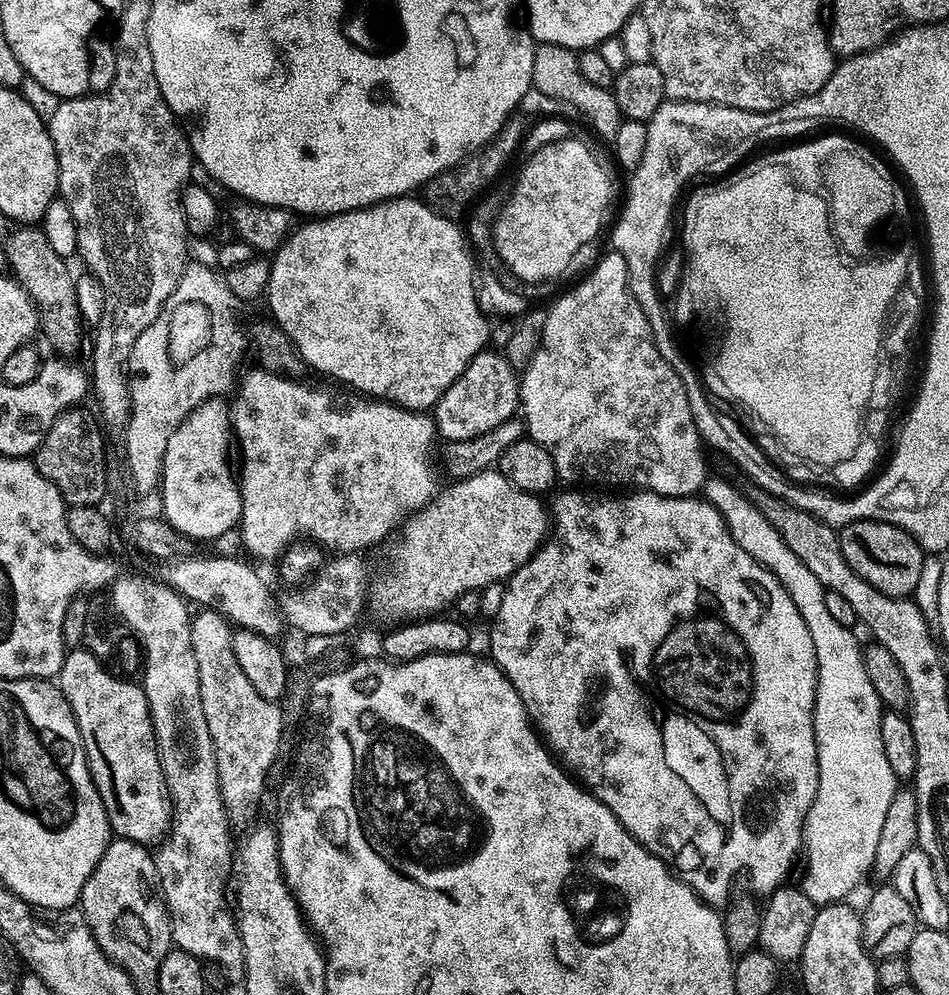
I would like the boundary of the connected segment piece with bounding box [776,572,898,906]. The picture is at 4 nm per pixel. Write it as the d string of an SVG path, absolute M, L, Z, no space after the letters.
M779 572L776 576L780 579L784 589L790 594L798 614L802 614L802 618L806 622L806 630L810 630L810 642L814 642L814 654L816 655L816 703L812 712L812 725L816 731L816 753L818 754L820 781L818 782L816 797L808 811L808 817L804 819L804 842L802 848L806 856L808 852L808 877L802 881L802 887L806 898L810 898L817 906L823 906L835 904L848 898L848 895L855 890L856 883L859 882L865 872L867 874L878 850L878 834L882 834L882 822L886 822L886 810L890 810L890 802L898 790L898 781L894 770L890 770L890 762L886 762L886 750L882 750L882 726L880 725L882 705L878 694L874 690L874 686L870 682L870 677L866 675L861 641L856 639L853 629L842 626L842 622L835 620L826 611L826 602L824 601L826 589L818 582L818 578L814 578L814 574L810 574L810 572Z

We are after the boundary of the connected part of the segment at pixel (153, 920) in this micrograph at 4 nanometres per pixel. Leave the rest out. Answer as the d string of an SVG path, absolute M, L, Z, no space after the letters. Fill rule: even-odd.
M109 843L98 866L87 879L78 906L99 947L103 944L160 944L160 936L172 936L167 905L163 897L156 894L155 859L147 852L140 844Z

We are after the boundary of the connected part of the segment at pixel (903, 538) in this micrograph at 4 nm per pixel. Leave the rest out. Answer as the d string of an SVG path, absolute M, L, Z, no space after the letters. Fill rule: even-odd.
M860 522L839 533L840 550L848 560L848 565L870 586L882 590L887 596L913 595L912 591L920 584L924 572L926 553L907 531L892 528L888 522Z

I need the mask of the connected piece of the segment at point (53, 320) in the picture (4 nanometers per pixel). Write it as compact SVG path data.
M20 226L9 235L4 251L8 255L7 265L12 268L11 275L25 288L36 308L38 328L48 339L55 355L60 358L72 358L84 340L86 323L80 316L78 298L75 296L76 282L74 272L68 269L69 261L54 254L43 227Z

